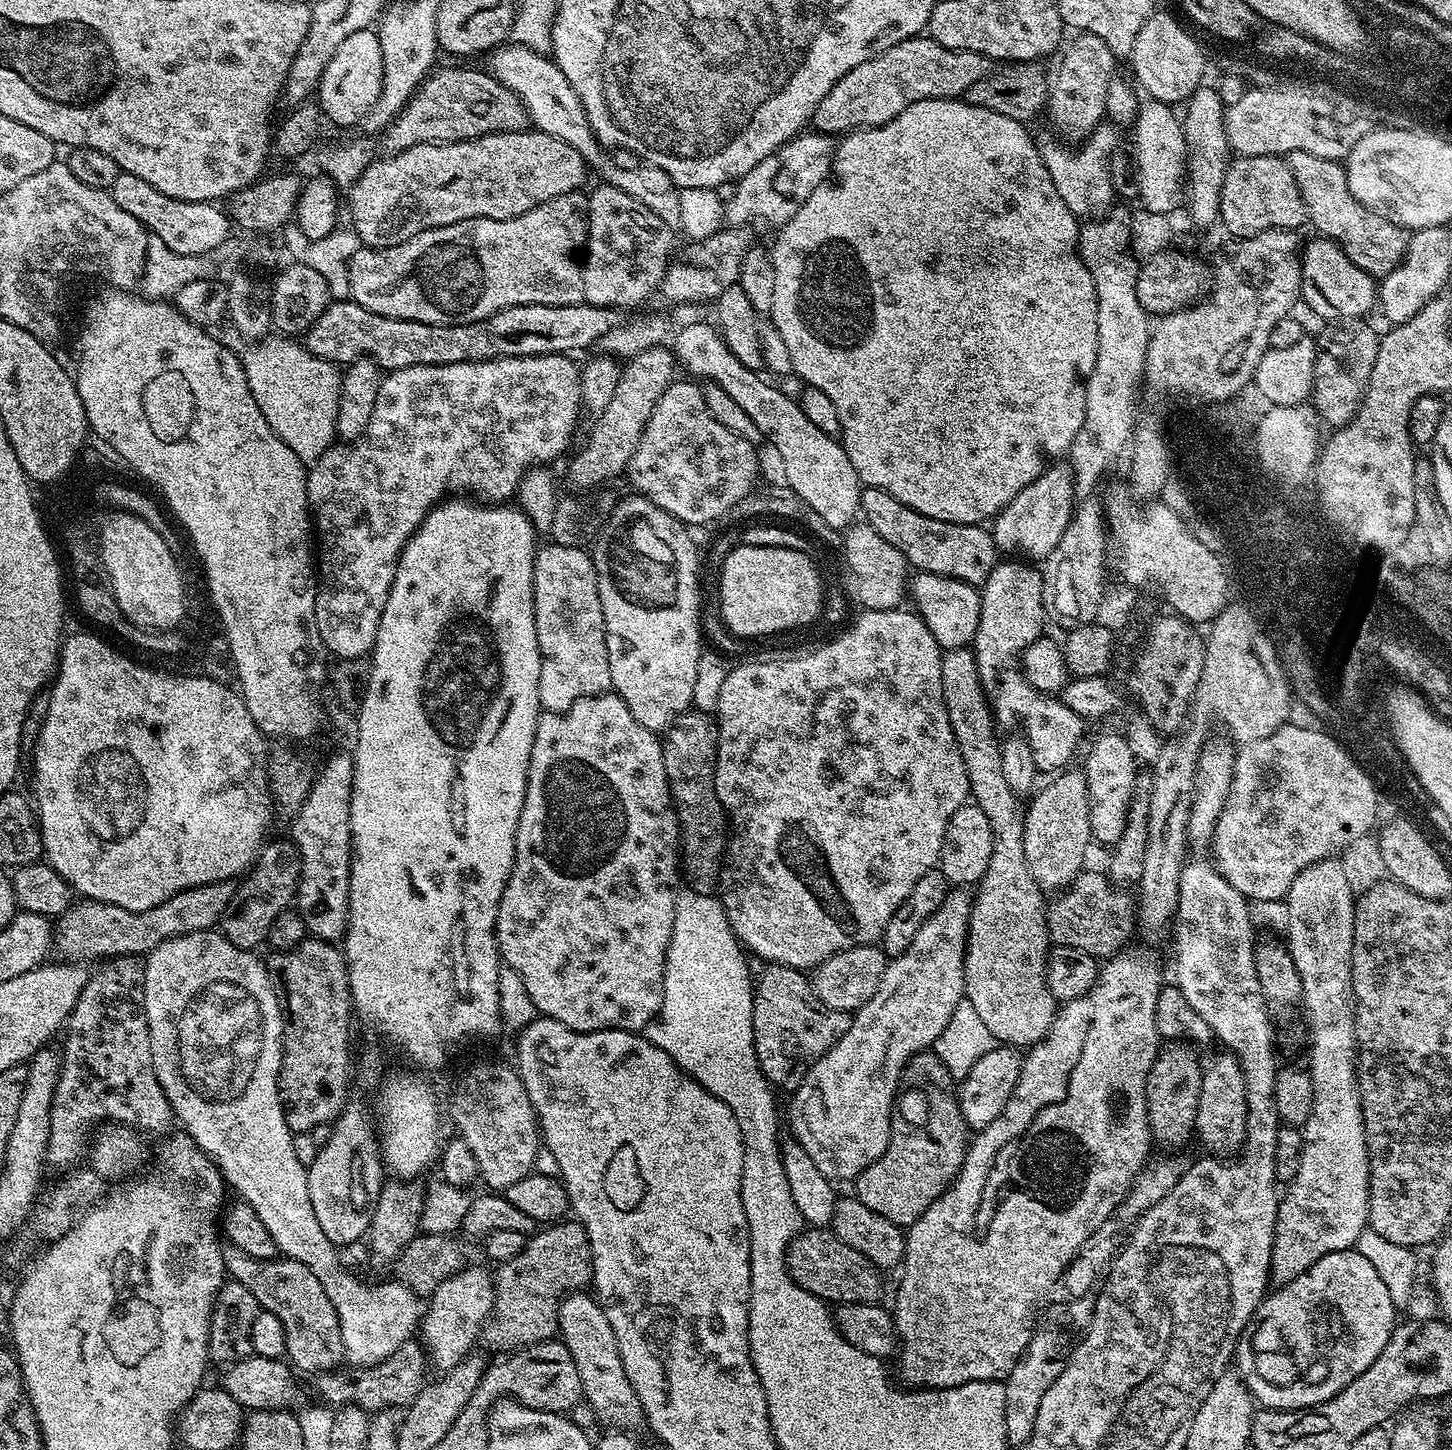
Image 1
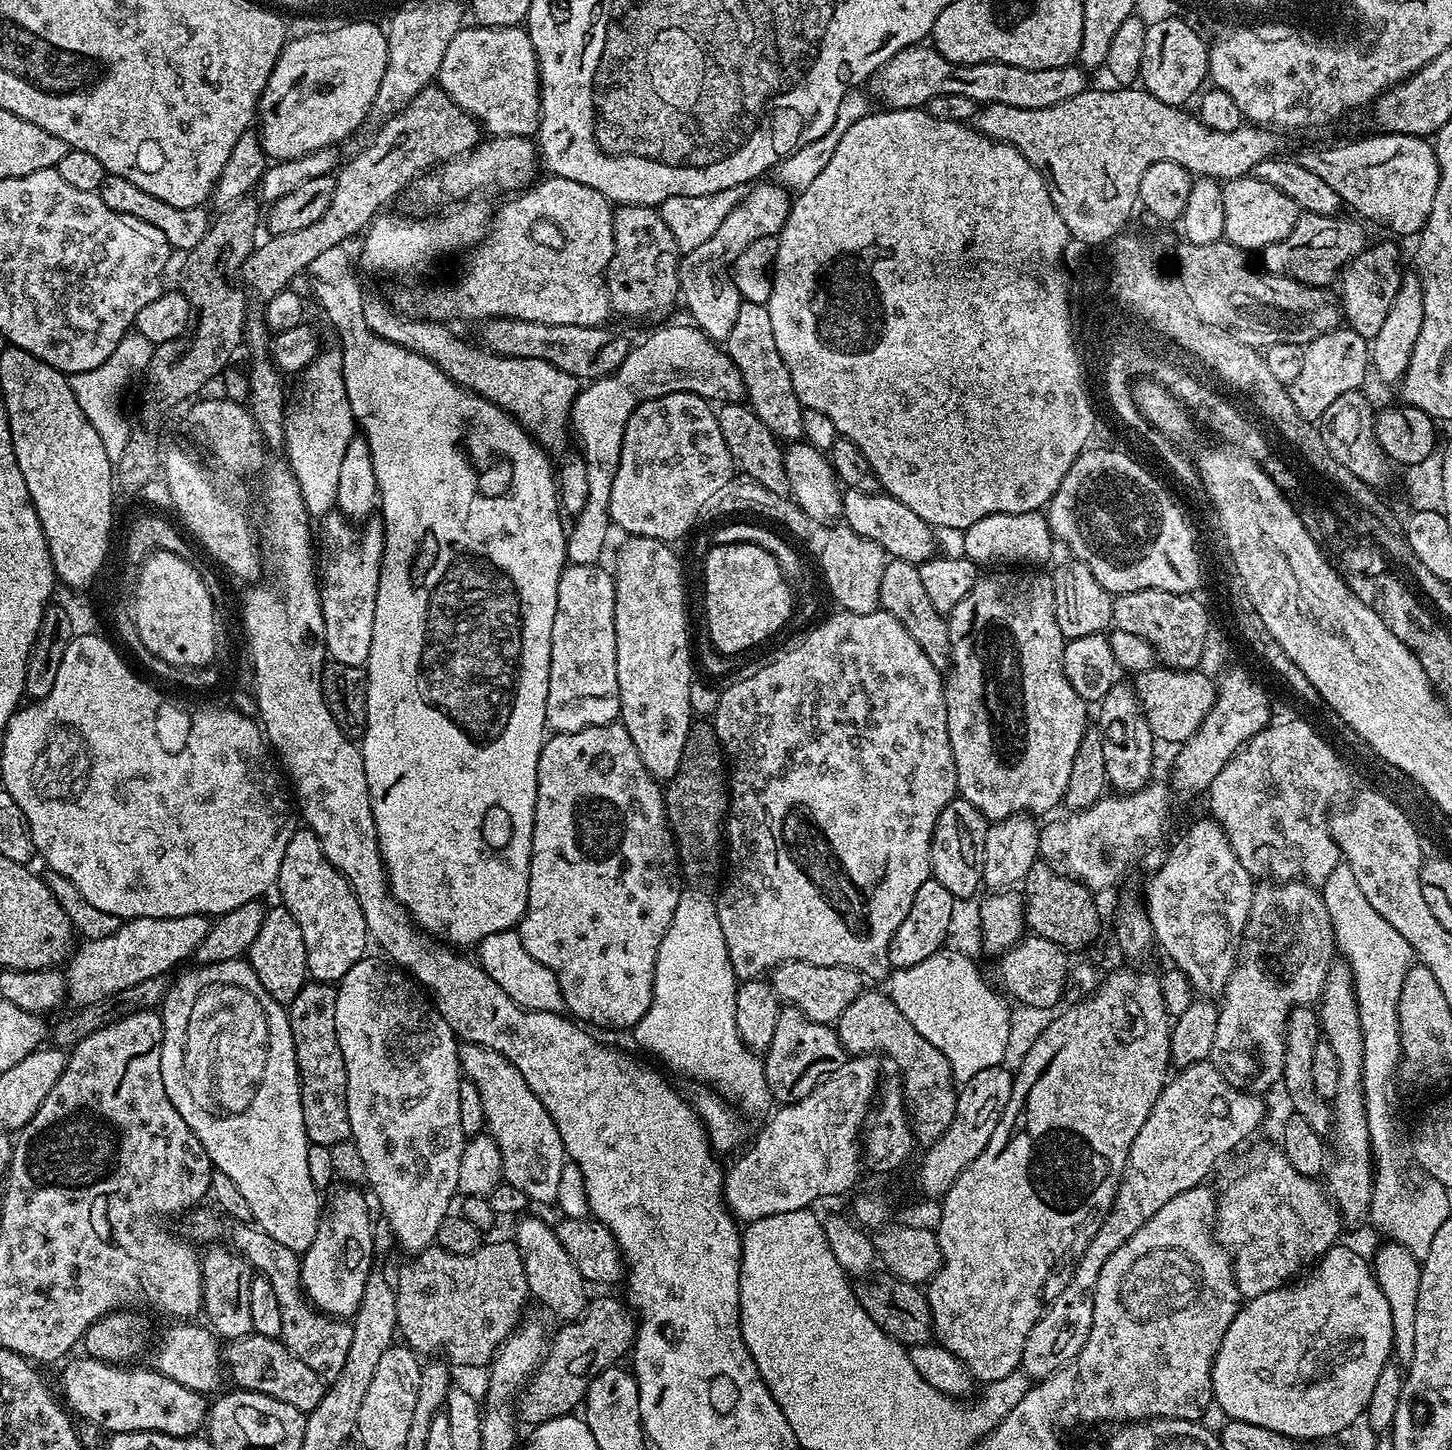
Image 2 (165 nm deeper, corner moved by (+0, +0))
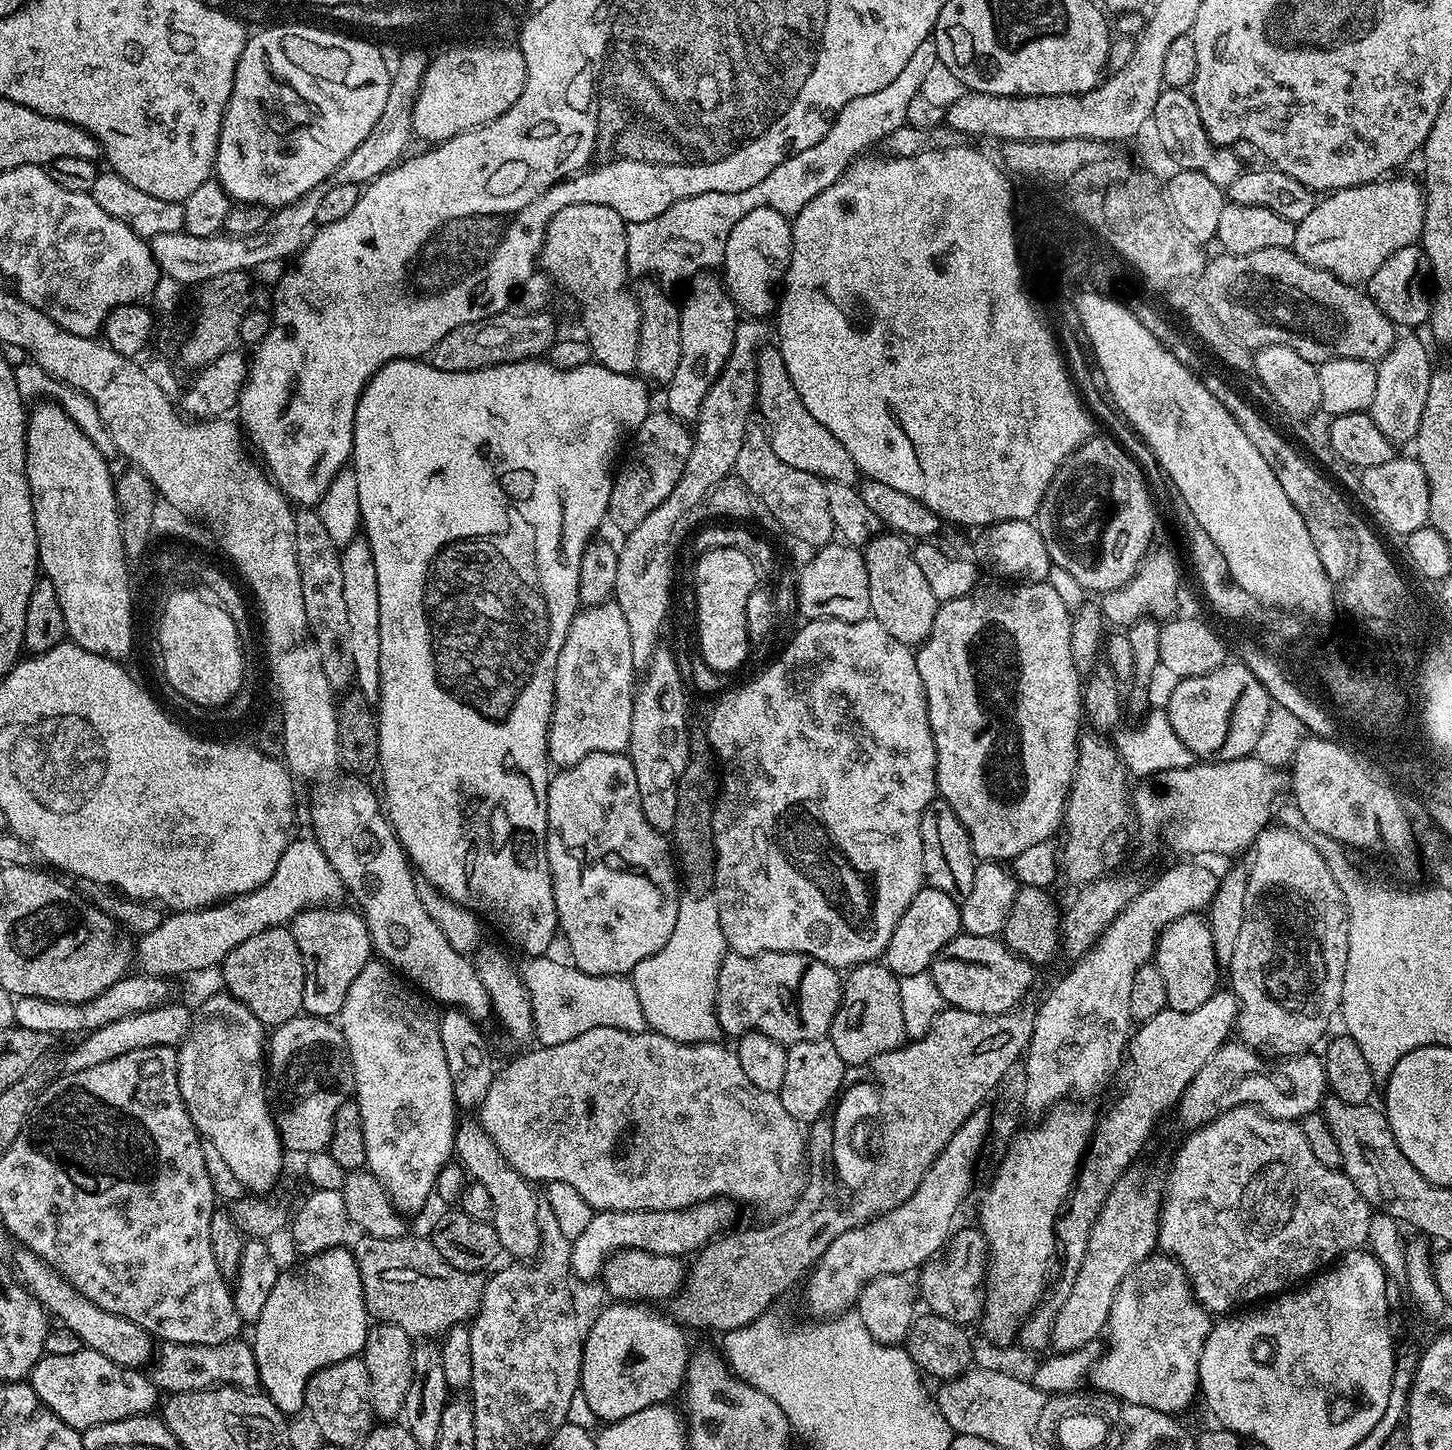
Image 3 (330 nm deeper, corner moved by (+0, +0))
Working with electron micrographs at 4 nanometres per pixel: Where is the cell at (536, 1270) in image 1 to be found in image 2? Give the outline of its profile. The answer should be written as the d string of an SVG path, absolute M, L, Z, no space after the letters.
M511 1239L500 1240L497 1244L481 1243L480 1247L476 1248L470 1254L459 1256L453 1252L447 1252L446 1249L439 1246L431 1246L422 1252L415 1253L411 1257L412 1261L409 1264L404 1264L400 1268L400 1273L394 1276L394 1287L396 1290L396 1326L399 1335L404 1335L403 1343L411 1348L417 1354L423 1352L436 1352L441 1348L448 1357L446 1357L449 1365L457 1364L460 1368L484 1368L487 1369L492 1363L492 1358L496 1351L503 1346L505 1340L516 1331L521 1323L522 1317L525 1315L524 1303L530 1300L528 1291L528 1283L526 1282L526 1270L524 1269L524 1259L520 1251L516 1249L515 1243Z

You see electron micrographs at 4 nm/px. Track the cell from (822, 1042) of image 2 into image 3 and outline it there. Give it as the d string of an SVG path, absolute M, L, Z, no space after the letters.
M831 1039L811 1040L787 1045L786 1075L778 1093L786 1114L801 1126L811 1126L833 1107L846 1084L846 1065L838 1058Z

